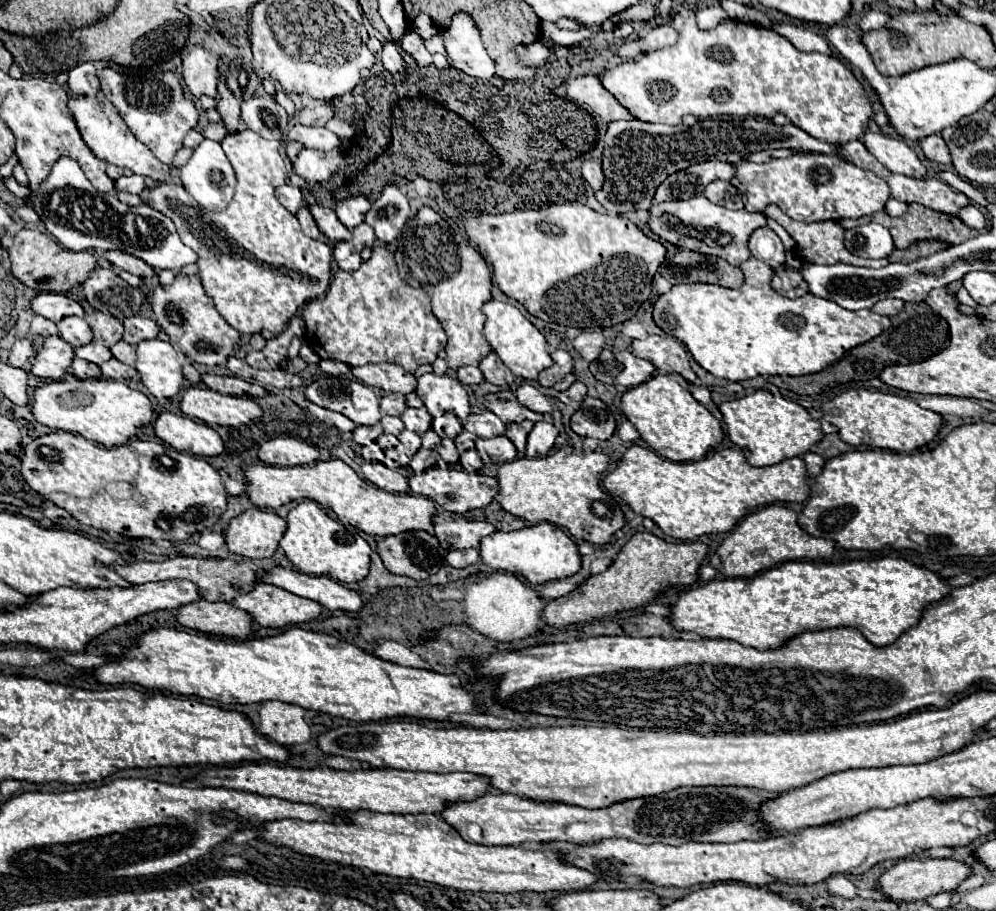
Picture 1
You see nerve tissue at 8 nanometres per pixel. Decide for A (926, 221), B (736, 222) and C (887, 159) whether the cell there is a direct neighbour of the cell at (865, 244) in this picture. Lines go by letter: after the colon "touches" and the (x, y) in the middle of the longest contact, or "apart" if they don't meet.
A: touches (879, 224)
B: apart
C: apart

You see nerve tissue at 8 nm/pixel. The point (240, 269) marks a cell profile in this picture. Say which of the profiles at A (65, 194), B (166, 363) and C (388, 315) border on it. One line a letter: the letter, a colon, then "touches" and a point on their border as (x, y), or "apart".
A: touches (175, 228)
B: apart
C: touches (321, 296)

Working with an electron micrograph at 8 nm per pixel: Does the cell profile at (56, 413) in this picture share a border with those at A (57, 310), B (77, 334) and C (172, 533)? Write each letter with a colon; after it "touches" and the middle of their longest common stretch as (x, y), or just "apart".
A: apart
B: apart
C: touches (92, 440)

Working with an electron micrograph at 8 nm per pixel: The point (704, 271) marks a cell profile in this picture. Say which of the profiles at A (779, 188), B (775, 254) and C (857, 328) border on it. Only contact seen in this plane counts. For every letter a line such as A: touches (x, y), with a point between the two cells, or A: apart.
A: apart
B: apart
C: touches (716, 284)

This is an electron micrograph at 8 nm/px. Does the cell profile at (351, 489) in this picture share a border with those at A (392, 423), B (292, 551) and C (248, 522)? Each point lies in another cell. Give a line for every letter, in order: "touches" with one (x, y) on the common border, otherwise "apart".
A: apart
B: touches (323, 508)
C: touches (263, 507)

